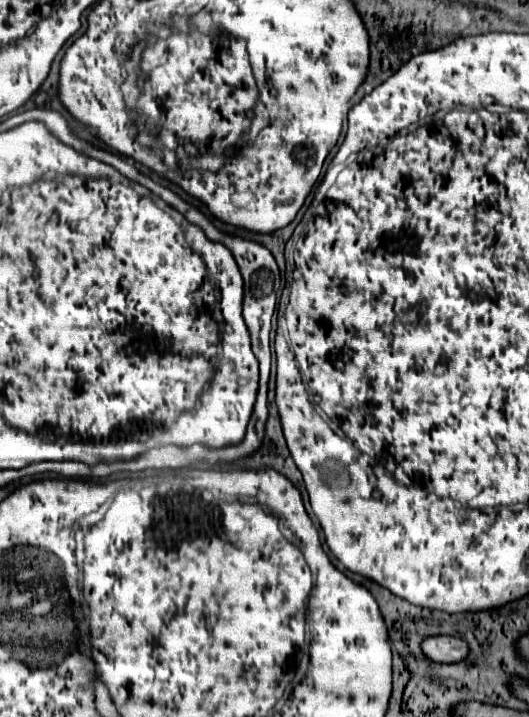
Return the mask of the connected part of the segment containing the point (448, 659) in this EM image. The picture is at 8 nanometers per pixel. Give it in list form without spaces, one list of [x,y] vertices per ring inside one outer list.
[[[434,635],[424,639],[420,647],[424,657],[434,663],[454,663],[454,661],[466,659],[468,655],[468,645],[458,637]]]

